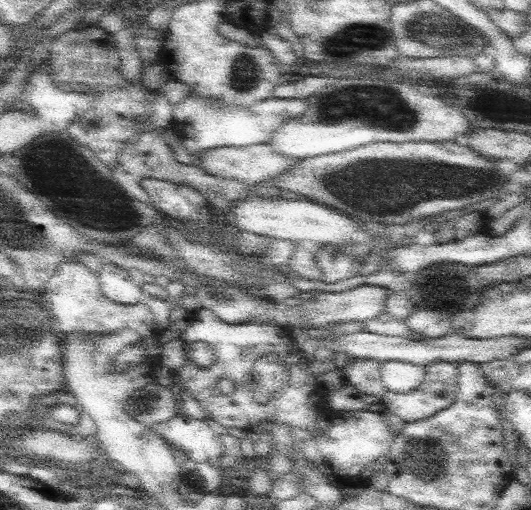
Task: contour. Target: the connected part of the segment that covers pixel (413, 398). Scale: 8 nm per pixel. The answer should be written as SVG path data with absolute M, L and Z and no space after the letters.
M439 361L425 367L422 383L408 393L396 393L387 390L383 399L387 403L387 412L399 415L407 424L425 420L435 413L450 407L458 395L458 363Z

